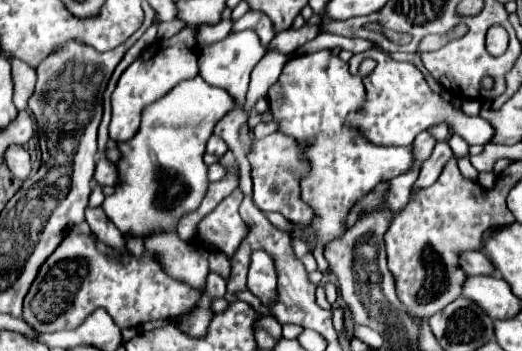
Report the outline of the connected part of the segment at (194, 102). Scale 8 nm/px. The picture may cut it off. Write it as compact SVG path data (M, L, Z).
M200 75L178 83L168 95L144 109L138 133L118 143L122 155L116 161L118 185L102 203L104 213L122 235L146 239L154 233L176 231L178 221L198 209L210 185L208 165L202 159L204 145L214 125L234 109L238 107L232 95L222 87L208 85Z

